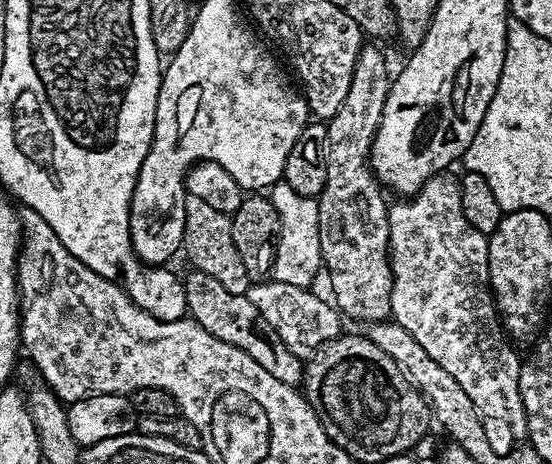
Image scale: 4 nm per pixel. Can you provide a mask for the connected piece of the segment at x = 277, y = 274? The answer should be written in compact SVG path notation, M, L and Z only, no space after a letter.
M278 180L268 193L273 207L280 214L281 232L278 235L277 255L271 271L273 280L298 285L310 285L322 269L322 250L319 235L319 205L317 198L296 193L285 180Z

